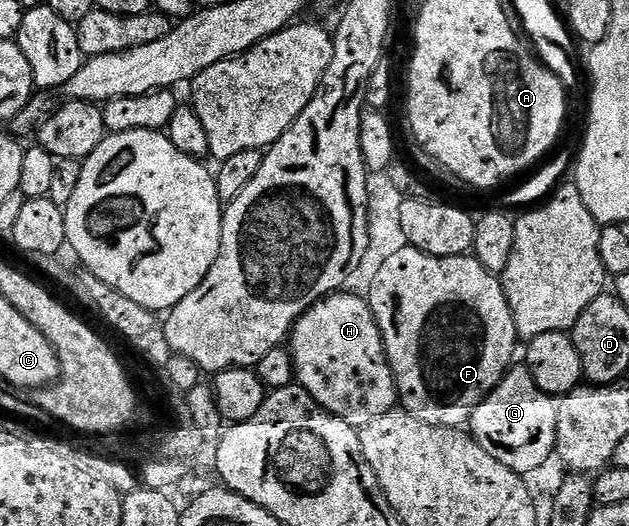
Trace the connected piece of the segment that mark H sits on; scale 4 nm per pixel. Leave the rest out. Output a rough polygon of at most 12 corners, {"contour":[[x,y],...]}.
{"contour":[[340,290],[291,329],[295,380],[356,430],[396,411],[370,303]]}

